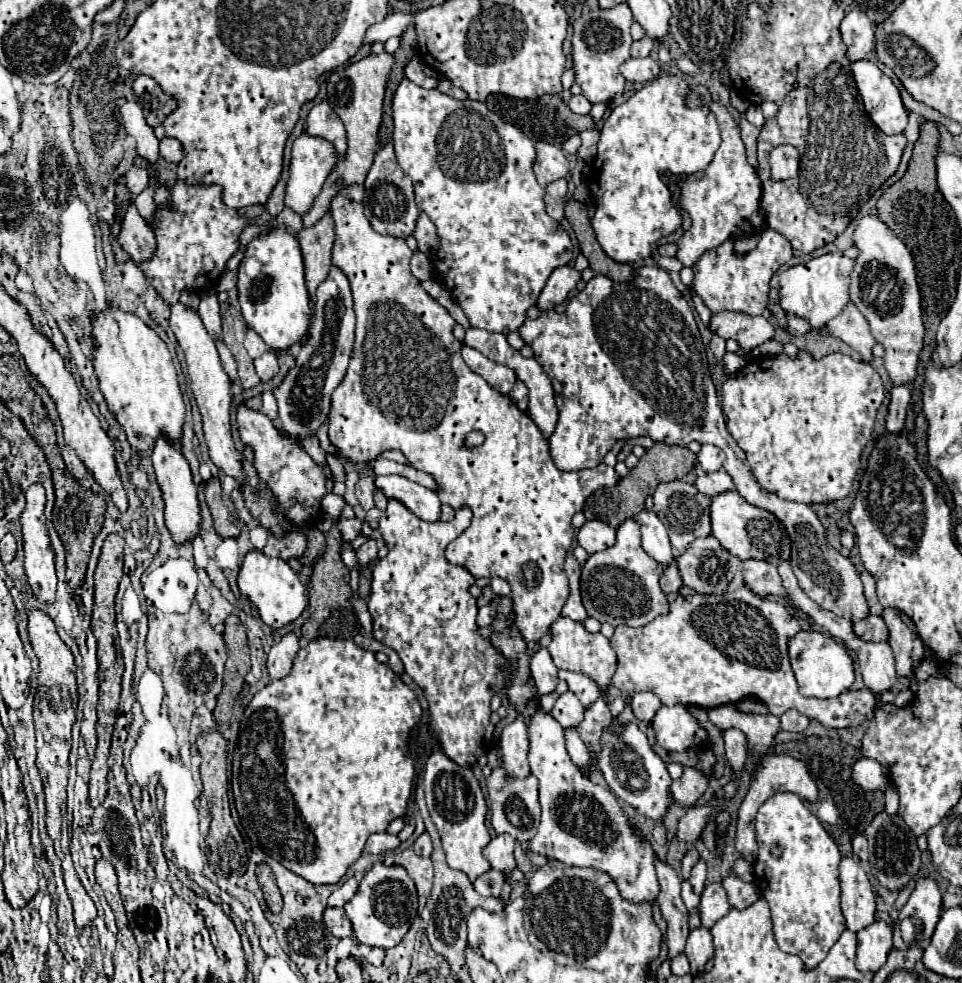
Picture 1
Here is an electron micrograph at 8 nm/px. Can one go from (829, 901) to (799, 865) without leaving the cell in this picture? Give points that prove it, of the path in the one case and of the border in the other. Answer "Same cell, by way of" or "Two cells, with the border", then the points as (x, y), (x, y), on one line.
Same cell, by way of (810, 893)

